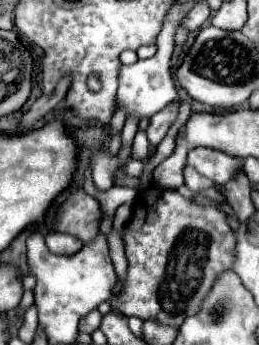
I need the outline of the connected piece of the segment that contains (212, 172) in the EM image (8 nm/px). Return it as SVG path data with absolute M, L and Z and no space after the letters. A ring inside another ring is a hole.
M195 147L187 155L187 163L193 165L201 175L217 181L217 183L227 183L231 175L241 167L241 159L225 155L215 149L207 147Z

